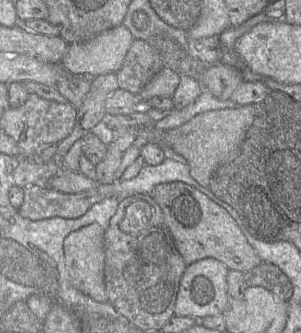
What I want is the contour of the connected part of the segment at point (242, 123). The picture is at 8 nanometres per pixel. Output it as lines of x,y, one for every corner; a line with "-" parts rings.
253,105
211,110
198,114
184,125
168,131
158,131
154,124
153,127
135,127
138,128
138,137
133,144
141,149
145,144
154,142
162,148
172,149
187,160
192,178
201,186
209,188
214,172
238,154
253,120

